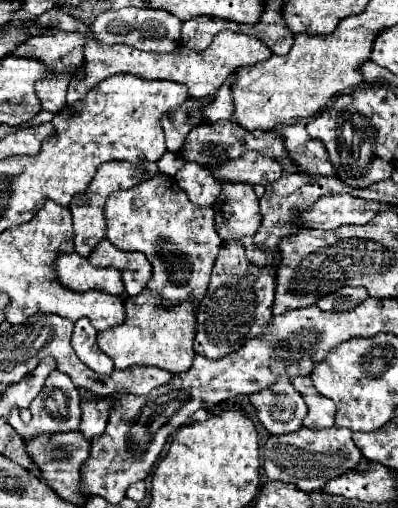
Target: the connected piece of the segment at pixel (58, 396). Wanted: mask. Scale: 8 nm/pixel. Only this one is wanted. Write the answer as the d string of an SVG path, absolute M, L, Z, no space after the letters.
M52 371L38 393L38 397L30 403L32 421L24 425L24 429L16 429L16 433L24 439L40 433L56 433L56 431L72 431L80 425L80 395L78 387L66 373Z

